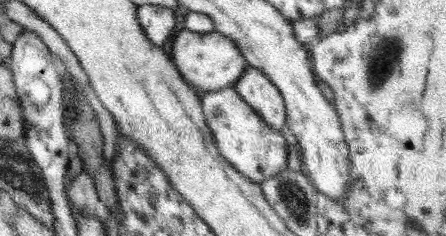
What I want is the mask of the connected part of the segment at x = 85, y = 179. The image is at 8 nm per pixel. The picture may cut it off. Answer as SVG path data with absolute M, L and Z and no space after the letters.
M80 172L80 175L68 185L66 193L76 210L84 210L86 214L96 214L99 217L106 215L107 206L99 201L94 179L88 172Z

